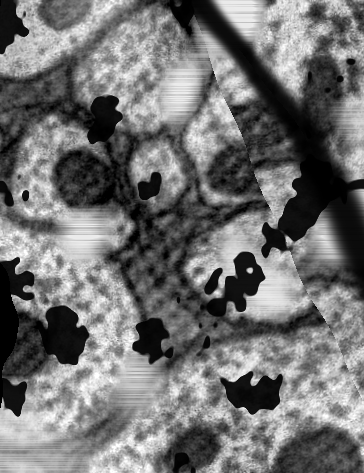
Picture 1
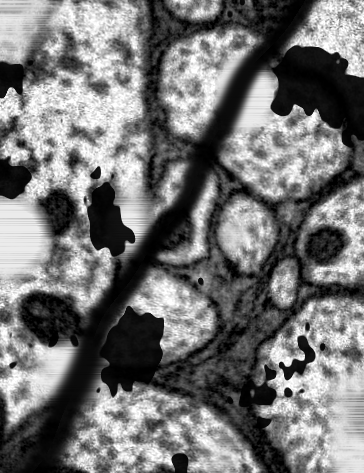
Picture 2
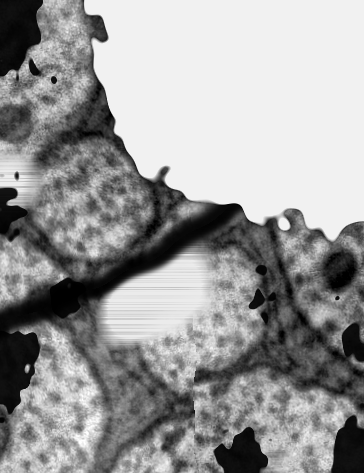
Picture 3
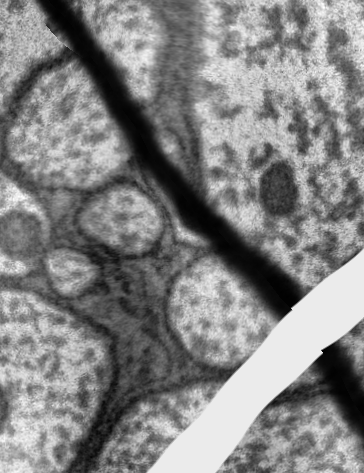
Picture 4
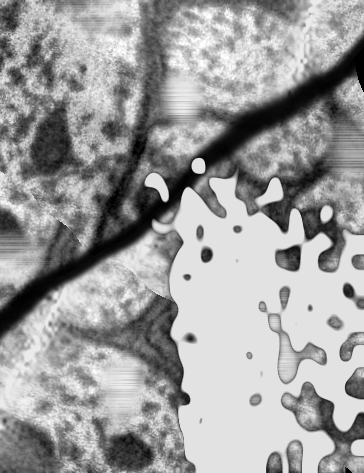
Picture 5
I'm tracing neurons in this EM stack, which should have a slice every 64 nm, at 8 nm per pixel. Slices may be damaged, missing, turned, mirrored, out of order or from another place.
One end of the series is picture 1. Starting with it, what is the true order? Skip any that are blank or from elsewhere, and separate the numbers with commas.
1, 3, 5, 4, 2

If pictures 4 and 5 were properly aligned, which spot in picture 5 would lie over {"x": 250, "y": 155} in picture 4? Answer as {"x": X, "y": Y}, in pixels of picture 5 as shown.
{"x": 86, "y": 132}

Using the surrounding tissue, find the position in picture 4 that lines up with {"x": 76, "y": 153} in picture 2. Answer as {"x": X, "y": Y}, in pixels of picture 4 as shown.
{"x": 267, "y": 132}

